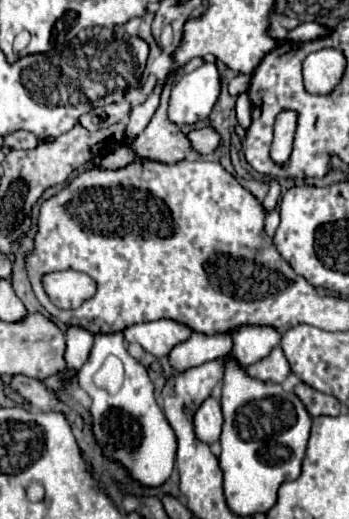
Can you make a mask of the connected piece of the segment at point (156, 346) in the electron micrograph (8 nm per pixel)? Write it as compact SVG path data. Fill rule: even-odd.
M175 320L145 322L145 324L135 324L123 330L123 336L129 344L139 344L145 352L157 358L169 356L169 350L185 342L191 334L192 330L189 326L179 324Z

